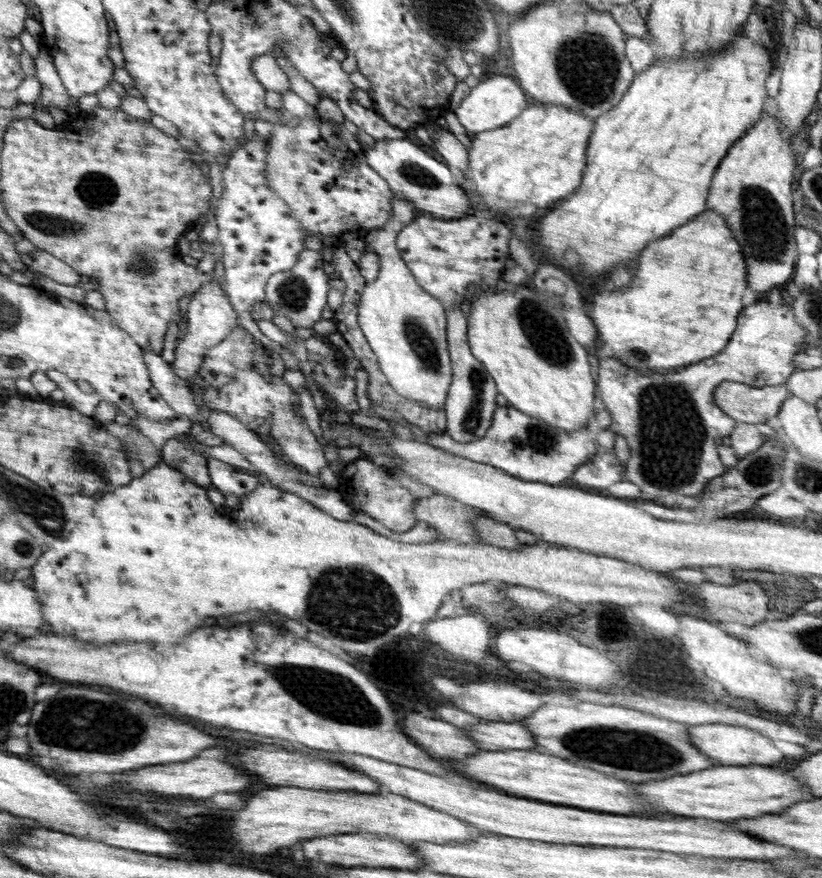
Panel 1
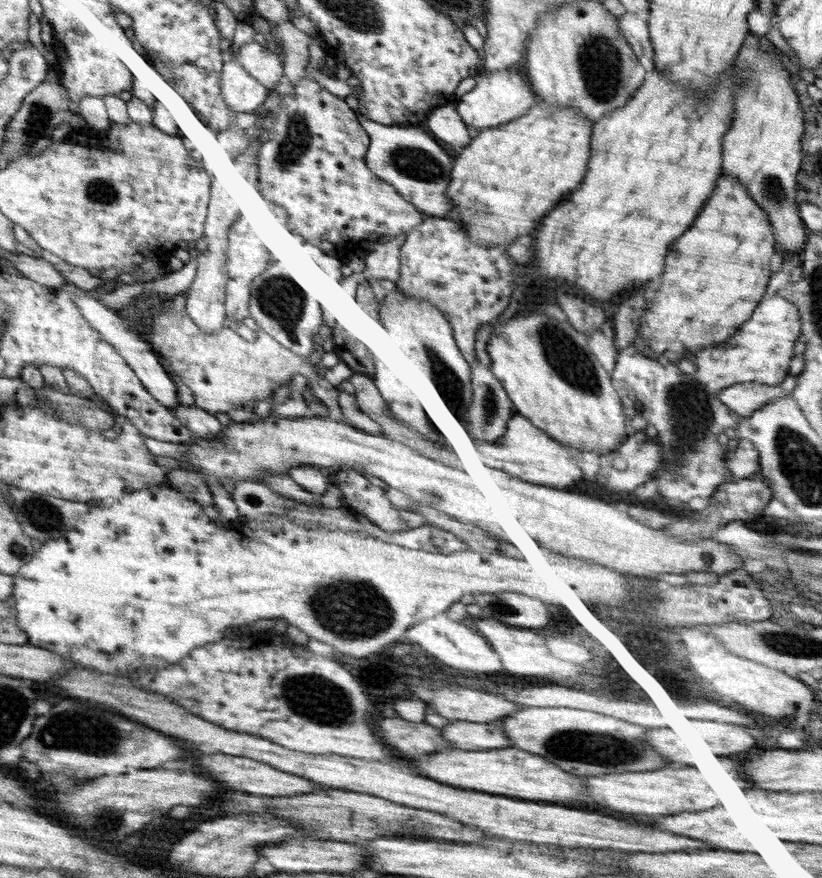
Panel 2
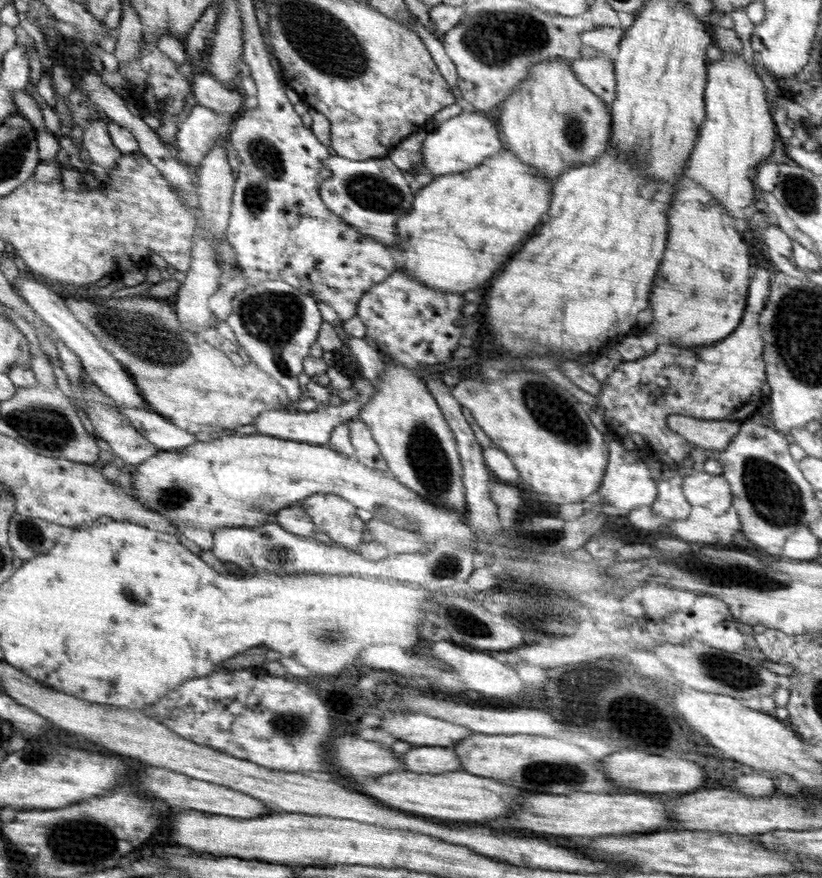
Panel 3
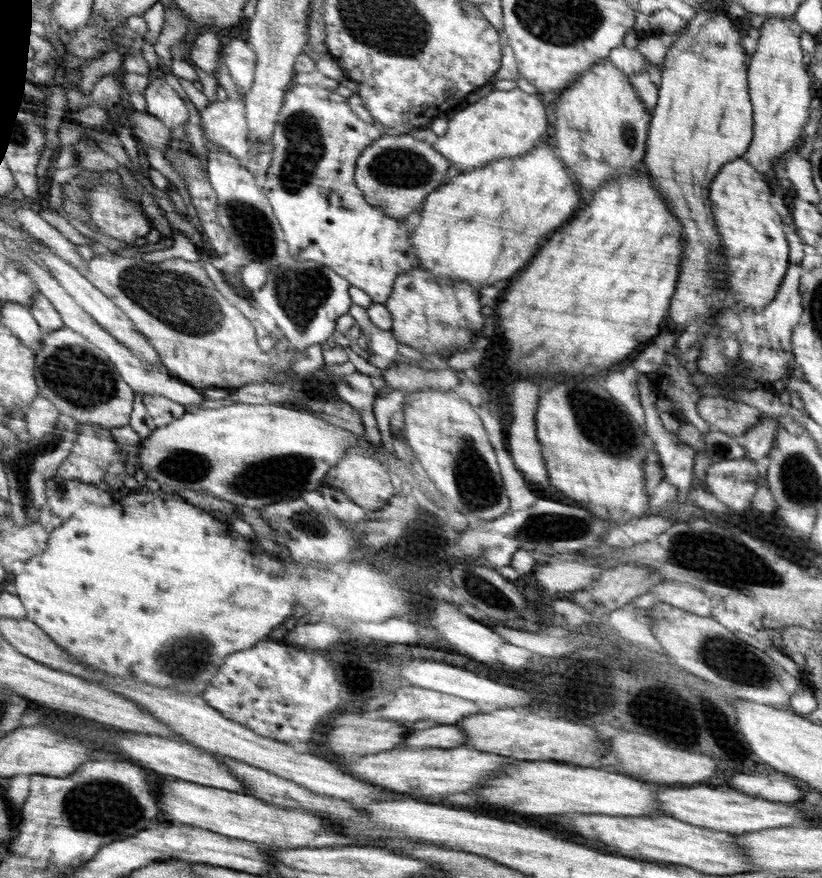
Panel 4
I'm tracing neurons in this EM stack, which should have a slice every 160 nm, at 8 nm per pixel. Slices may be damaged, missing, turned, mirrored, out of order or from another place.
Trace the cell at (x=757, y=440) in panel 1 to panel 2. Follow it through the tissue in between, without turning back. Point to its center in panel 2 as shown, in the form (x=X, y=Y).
(x=744, y=462)

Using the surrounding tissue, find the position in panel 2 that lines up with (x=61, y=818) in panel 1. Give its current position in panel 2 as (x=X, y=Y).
(x=69, y=821)

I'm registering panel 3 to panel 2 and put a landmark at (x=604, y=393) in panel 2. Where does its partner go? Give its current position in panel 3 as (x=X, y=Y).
(x=575, y=426)

